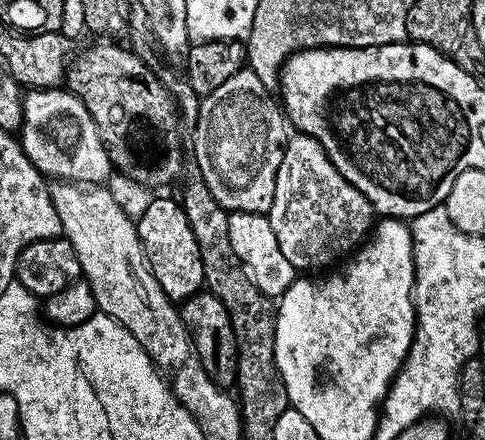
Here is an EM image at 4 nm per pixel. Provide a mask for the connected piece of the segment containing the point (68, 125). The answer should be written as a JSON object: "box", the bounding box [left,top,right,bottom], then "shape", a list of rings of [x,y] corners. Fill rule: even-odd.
{"box":[20,86,112,185],"shape":[[[61,86],[25,92],[20,146],[34,168],[54,181],[102,185],[112,172],[106,146],[96,129],[96,121],[92,121],[92,113],[88,113],[80,97]]]}

